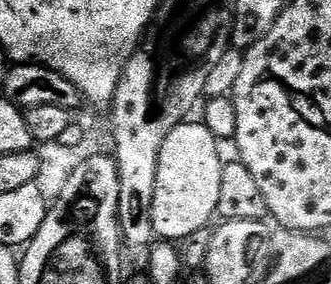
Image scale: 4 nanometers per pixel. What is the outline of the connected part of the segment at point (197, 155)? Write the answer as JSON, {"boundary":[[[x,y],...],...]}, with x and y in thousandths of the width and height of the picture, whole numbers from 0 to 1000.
{"boundary":[[[568,423],[562,433],[523,447],[486,504],[486,539],[474,560],[471,644],[462,658],[462,715],[456,729],[456,771],[471,838],[535,856],[559,842],[559,827],[583,827],[583,813],[640,789],[637,764],[656,754],[656,701],[668,687],[668,602],[680,577],[677,556],[662,556],[665,500],[631,461],[622,433]]]}

